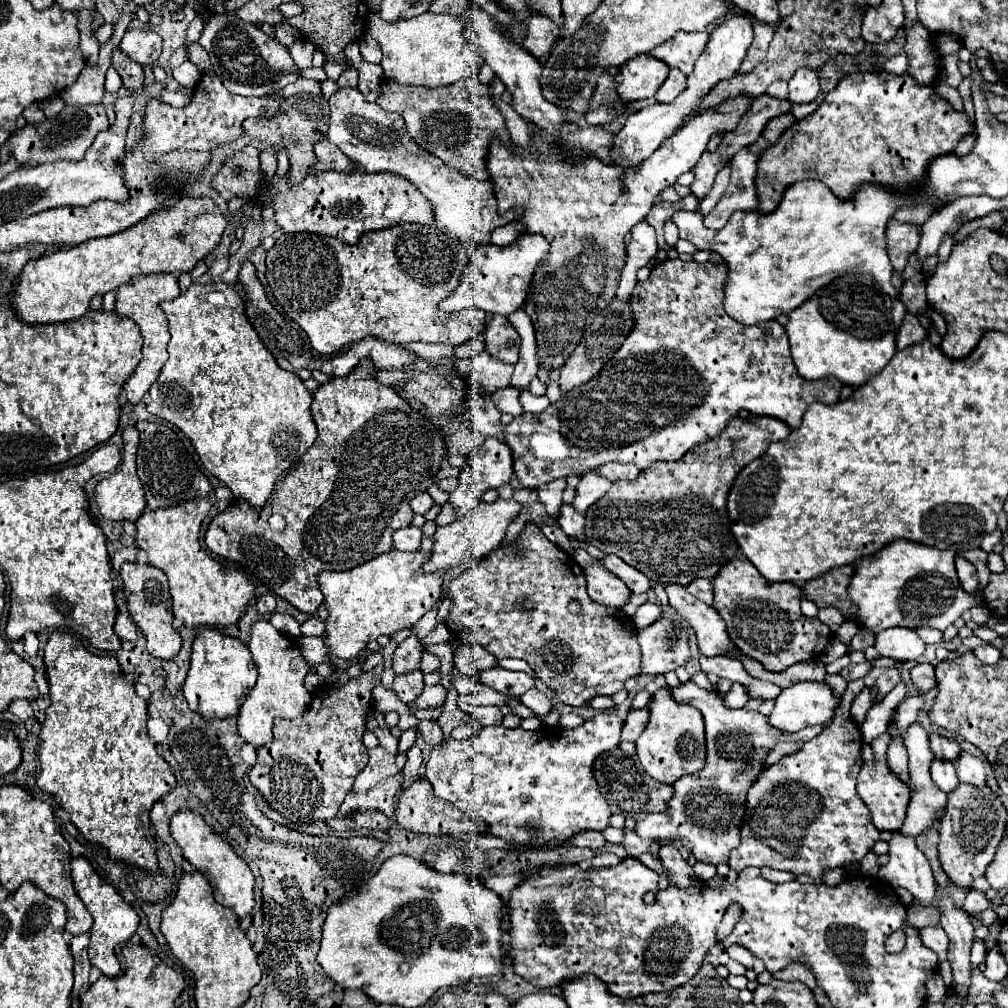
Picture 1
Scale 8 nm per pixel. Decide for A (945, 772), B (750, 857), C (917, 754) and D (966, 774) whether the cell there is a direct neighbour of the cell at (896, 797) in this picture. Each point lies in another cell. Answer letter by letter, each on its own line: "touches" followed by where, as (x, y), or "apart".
A: apart
B: touches (864, 801)
C: touches (908, 804)
D: apart

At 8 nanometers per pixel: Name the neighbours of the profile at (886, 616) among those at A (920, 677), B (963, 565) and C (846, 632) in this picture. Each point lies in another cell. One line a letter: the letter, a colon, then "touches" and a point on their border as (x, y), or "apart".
A: apart
B: touches (958, 577)
C: touches (856, 622)

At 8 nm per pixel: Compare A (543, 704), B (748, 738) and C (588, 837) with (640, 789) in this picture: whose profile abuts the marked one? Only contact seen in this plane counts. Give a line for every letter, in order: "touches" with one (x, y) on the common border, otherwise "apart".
A: apart
B: touches (664, 809)
C: apart

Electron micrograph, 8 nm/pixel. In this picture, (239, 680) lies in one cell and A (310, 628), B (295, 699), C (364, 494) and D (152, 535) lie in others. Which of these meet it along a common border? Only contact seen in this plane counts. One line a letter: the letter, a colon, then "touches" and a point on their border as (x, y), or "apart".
A: apart
B: touches (254, 683)
C: apart
D: touches (210, 627)

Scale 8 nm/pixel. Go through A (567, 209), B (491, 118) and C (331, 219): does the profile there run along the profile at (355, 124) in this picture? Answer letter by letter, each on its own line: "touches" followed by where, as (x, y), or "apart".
A: touches (497, 203)
B: touches (426, 149)
C: touches (406, 180)

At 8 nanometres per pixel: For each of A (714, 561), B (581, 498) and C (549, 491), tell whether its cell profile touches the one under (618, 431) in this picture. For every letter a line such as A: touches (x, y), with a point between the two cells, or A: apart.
A: touches (667, 462)
B: touches (587, 472)
C: touches (550, 482)

